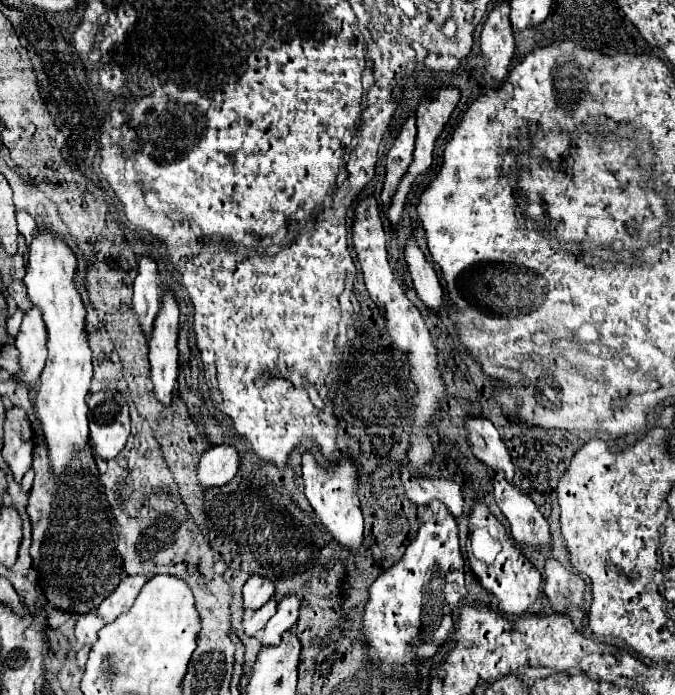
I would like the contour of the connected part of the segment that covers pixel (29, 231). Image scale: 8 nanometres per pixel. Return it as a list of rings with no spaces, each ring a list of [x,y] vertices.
[[[17,212],[17,224],[19,224],[19,232],[25,236],[27,248],[29,248],[31,240],[33,240],[33,234],[37,232],[37,224],[27,212]]]

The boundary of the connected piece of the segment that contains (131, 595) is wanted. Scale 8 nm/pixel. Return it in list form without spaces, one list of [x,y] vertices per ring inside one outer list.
[[[127,576],[127,578],[123,578],[121,584],[117,586],[117,590],[109,598],[105,598],[101,602],[101,606],[97,608],[99,618],[103,618],[105,624],[111,624],[117,616],[127,612],[133,606],[133,602],[135,602],[135,598],[141,592],[145,582],[147,580],[141,578],[141,576]]]

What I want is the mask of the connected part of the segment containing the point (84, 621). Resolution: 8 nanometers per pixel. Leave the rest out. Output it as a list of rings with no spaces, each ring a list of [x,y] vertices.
[[[95,612],[83,614],[77,620],[75,626],[75,640],[79,646],[87,646],[87,644],[95,644],[97,642],[97,632],[103,628],[103,620],[97,620]]]

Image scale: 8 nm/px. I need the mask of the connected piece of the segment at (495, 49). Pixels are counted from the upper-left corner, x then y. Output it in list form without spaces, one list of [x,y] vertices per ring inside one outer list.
[[[503,2],[493,8],[481,32],[481,54],[485,58],[485,70],[491,76],[491,80],[503,82],[513,52],[515,52],[515,40],[509,22],[509,4]]]

